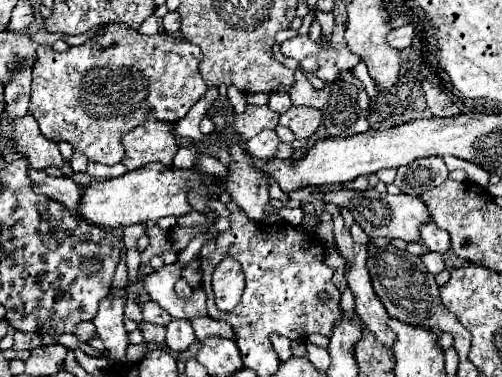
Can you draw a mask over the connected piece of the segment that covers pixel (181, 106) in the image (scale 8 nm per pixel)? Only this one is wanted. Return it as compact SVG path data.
M124 23L100 25L96 35L84 45L70 47L64 53L56 53L52 47L38 47L36 55L38 61L32 71L32 99L28 113L38 121L44 137L52 141L68 141L90 161L102 165L116 165L122 161L124 133L142 125L144 121L174 123L186 117L192 105L208 91L198 71L202 61L200 47L184 39L174 39L168 33L142 35Z

